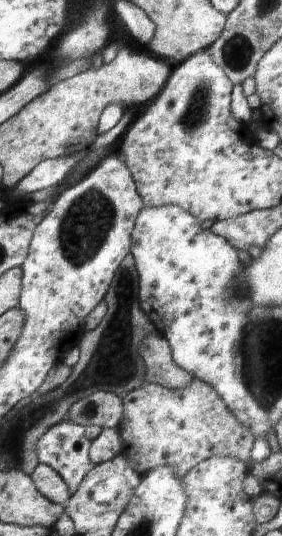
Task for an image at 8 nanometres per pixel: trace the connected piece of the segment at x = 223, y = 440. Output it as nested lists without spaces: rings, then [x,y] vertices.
[[[194,378],[185,390],[173,390],[165,388],[165,385],[145,382],[141,388],[126,394],[123,402],[124,418],[117,428],[122,442],[120,453],[128,457],[129,464],[141,475],[159,467],[169,466],[181,478],[211,456],[229,456],[245,462],[251,459],[252,448],[255,446],[253,433],[233,416],[232,409],[225,404],[216,389],[204,381]]]

